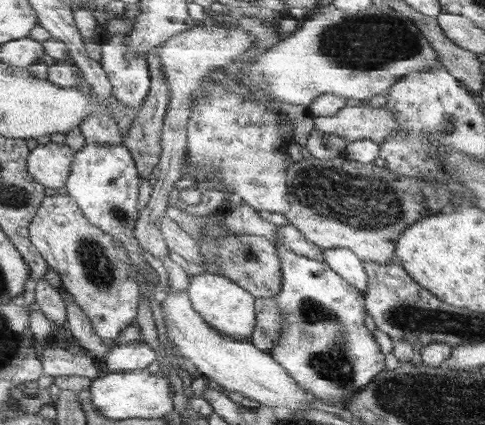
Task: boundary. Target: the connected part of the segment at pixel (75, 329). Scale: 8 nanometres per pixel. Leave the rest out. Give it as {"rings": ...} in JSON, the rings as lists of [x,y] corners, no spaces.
{"rings":[[[66,303],[66,311],[68,311],[68,319],[66,328],[68,329],[68,333],[70,333],[78,344],[82,346],[82,348],[86,348],[90,351],[95,358],[104,357],[104,355],[109,354],[109,348],[106,347],[106,343],[102,341],[102,337],[98,337],[96,333],[94,333],[94,327],[92,327],[92,323],[90,318],[80,305],[76,303]]]}

